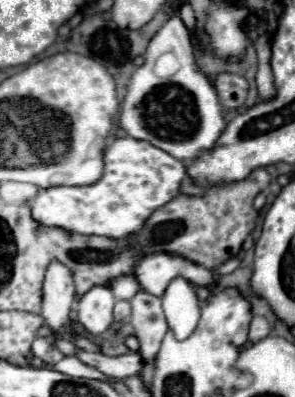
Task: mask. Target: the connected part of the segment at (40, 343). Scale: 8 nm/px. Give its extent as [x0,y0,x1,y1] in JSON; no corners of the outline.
[32,337,75,369]

